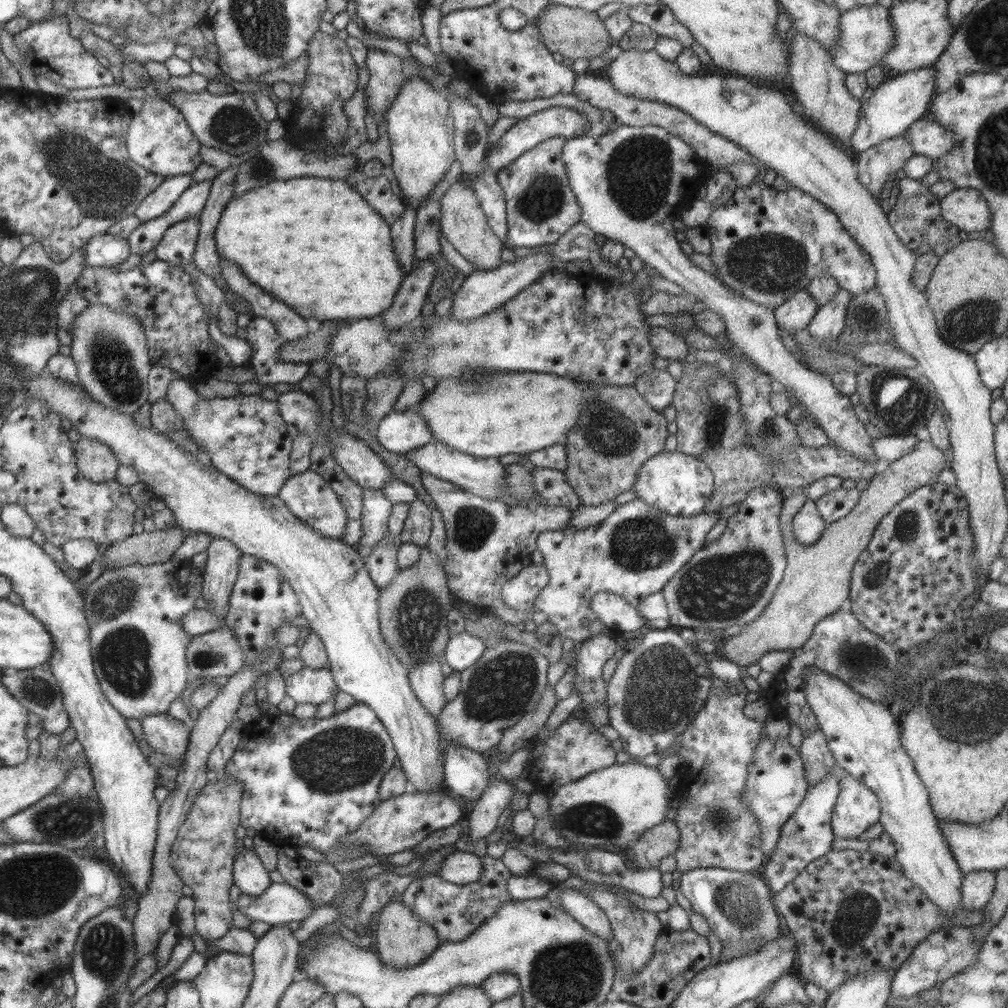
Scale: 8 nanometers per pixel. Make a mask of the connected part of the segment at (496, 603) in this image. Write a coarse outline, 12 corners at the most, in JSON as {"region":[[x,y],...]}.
{"region":[[426,472],[451,593],[509,624],[500,588],[570,511],[480,498]]}

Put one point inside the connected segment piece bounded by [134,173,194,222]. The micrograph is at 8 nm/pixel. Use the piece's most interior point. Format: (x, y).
(157, 202)

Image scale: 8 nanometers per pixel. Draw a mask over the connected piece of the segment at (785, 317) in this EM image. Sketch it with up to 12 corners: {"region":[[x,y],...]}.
{"region":[[804,289],[772,309],[776,325],[794,338],[816,310]]}

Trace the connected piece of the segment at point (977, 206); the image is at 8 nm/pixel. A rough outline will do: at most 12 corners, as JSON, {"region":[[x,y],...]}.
{"region":[[980,192],[940,197],[941,216],[966,233],[990,225]]}

